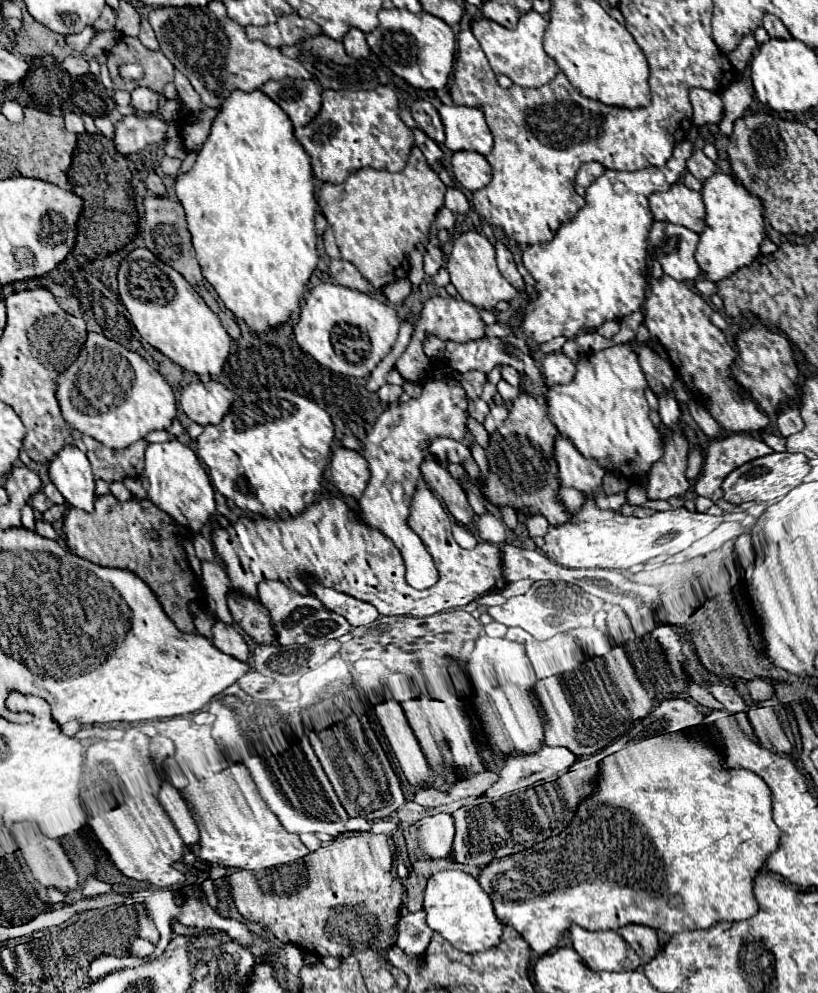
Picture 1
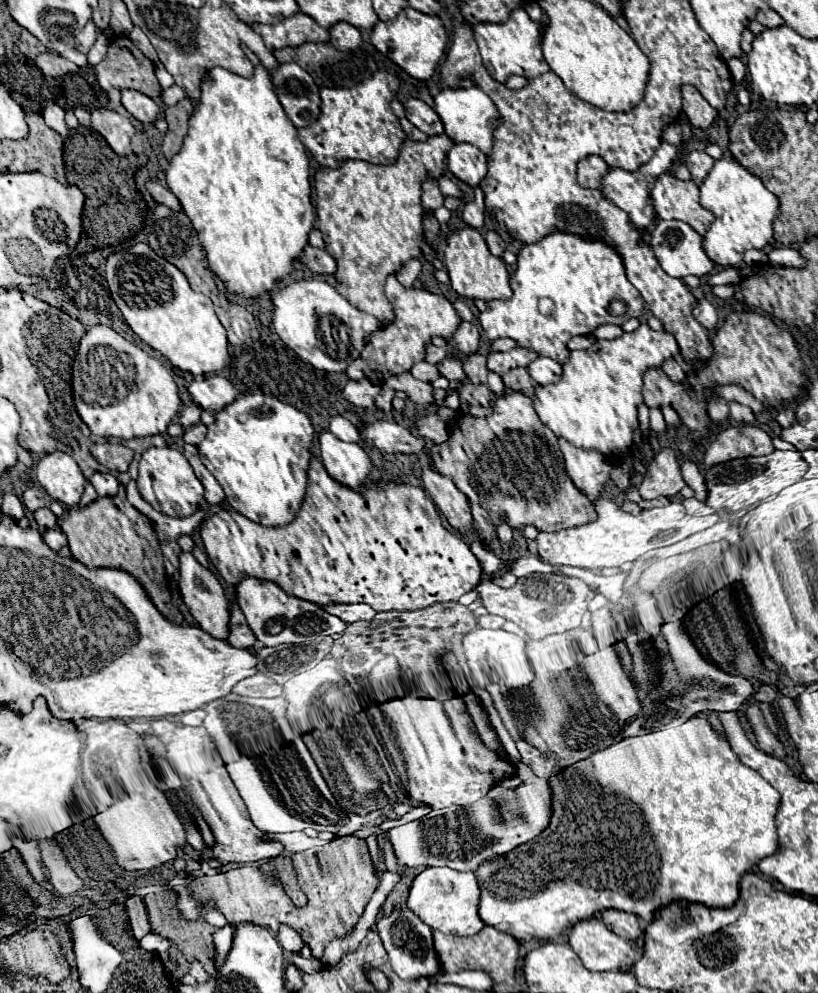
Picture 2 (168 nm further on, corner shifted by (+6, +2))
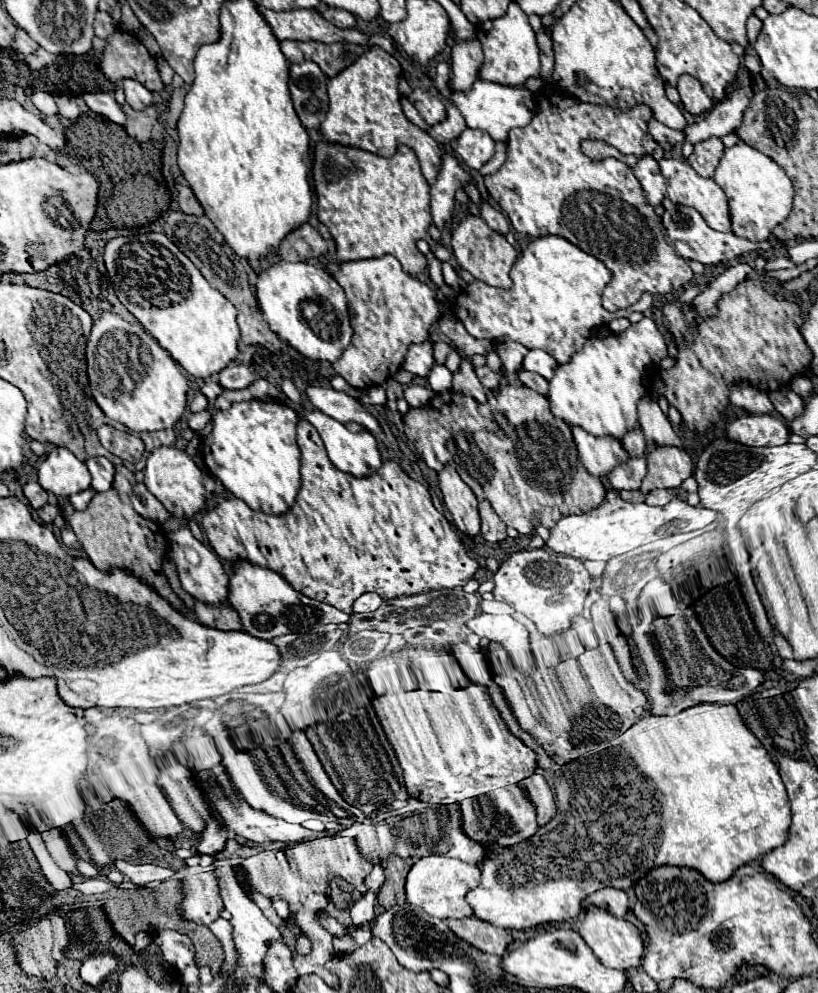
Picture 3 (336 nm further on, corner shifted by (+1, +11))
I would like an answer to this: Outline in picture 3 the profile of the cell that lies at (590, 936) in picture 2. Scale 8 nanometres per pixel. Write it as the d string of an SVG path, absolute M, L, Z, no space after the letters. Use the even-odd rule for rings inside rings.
M590 905L590 907L586 907L584 919L578 925L578 933L582 935L586 945L594 951L594 955L598 957L598 961L602 965L612 967L612 969L620 969L620 971L626 971L630 967L640 965L644 943L642 943L642 935L638 931L638 927L632 925L630 921L618 919L618 917L610 915L610 911L604 911L604 909L598 909L598 907Z

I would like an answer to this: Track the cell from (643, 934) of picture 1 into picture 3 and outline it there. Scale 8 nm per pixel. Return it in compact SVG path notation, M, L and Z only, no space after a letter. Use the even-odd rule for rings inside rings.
M606 887L606 889L600 889L600 891L592 893L586 901L590 905L596 905L600 909L606 909L606 911L614 913L620 919L624 919L626 913L630 911L628 895L624 891L620 891L620 889L612 889L612 887Z

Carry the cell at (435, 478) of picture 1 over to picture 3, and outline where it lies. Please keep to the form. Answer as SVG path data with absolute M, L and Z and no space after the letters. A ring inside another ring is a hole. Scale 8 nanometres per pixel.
M446 465L438 473L438 485L442 491L444 505L450 511L454 525L470 537L478 535L480 533L478 499L472 493L472 489L460 479L460 475L454 471L454 467Z

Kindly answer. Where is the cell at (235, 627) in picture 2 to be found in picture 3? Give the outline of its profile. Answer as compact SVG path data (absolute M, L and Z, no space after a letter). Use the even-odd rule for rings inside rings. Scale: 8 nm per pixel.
M196 601L194 611L196 611L196 619L206 627L214 627L222 631L242 631L244 629L242 621L238 619L238 613L230 605L212 607L212 605Z

